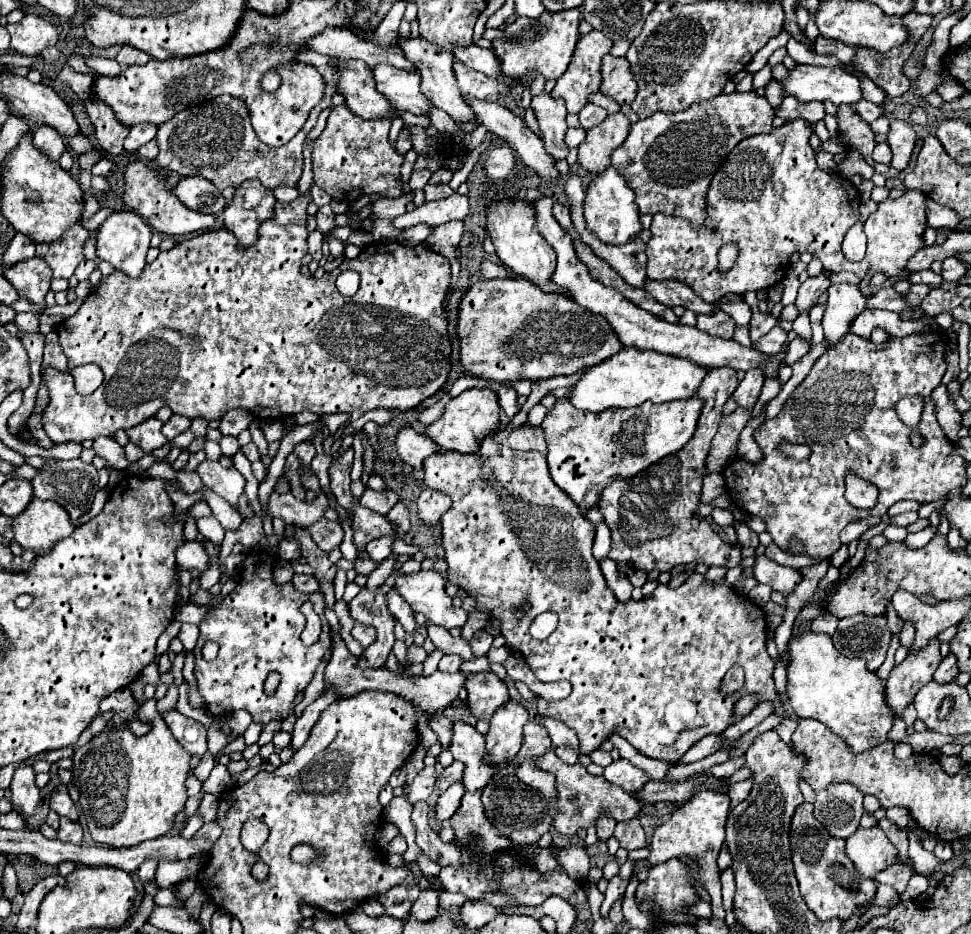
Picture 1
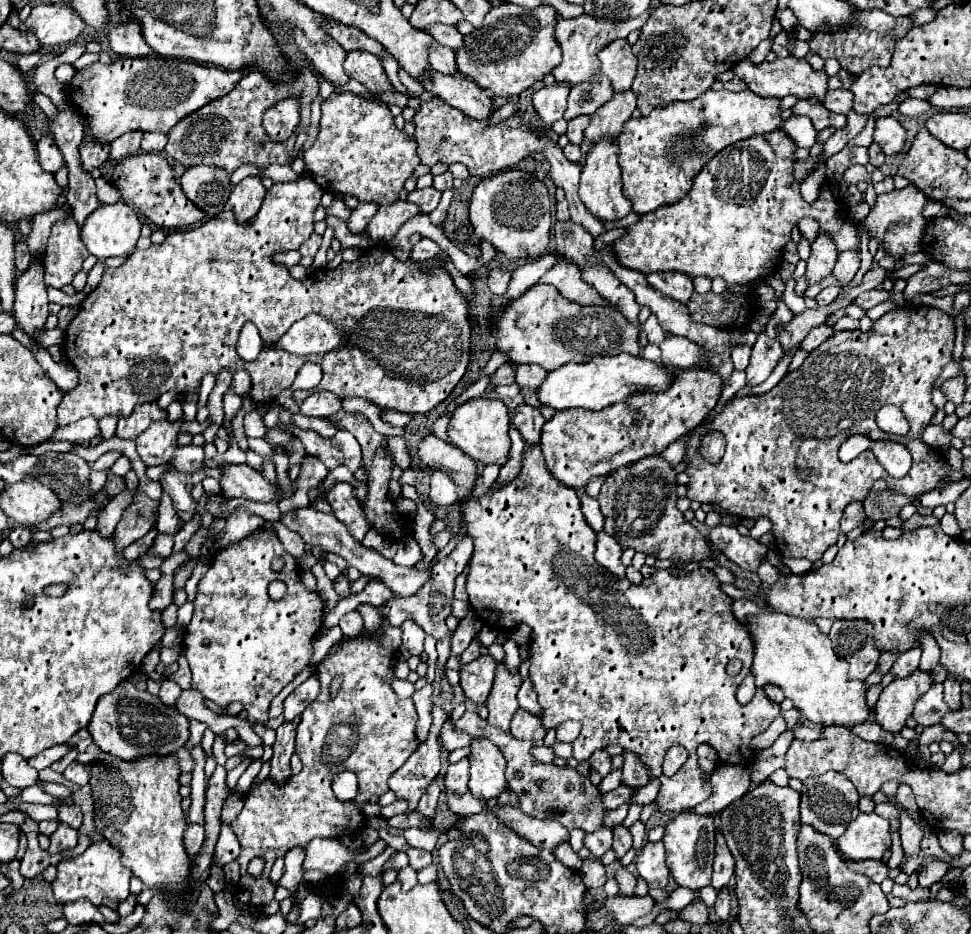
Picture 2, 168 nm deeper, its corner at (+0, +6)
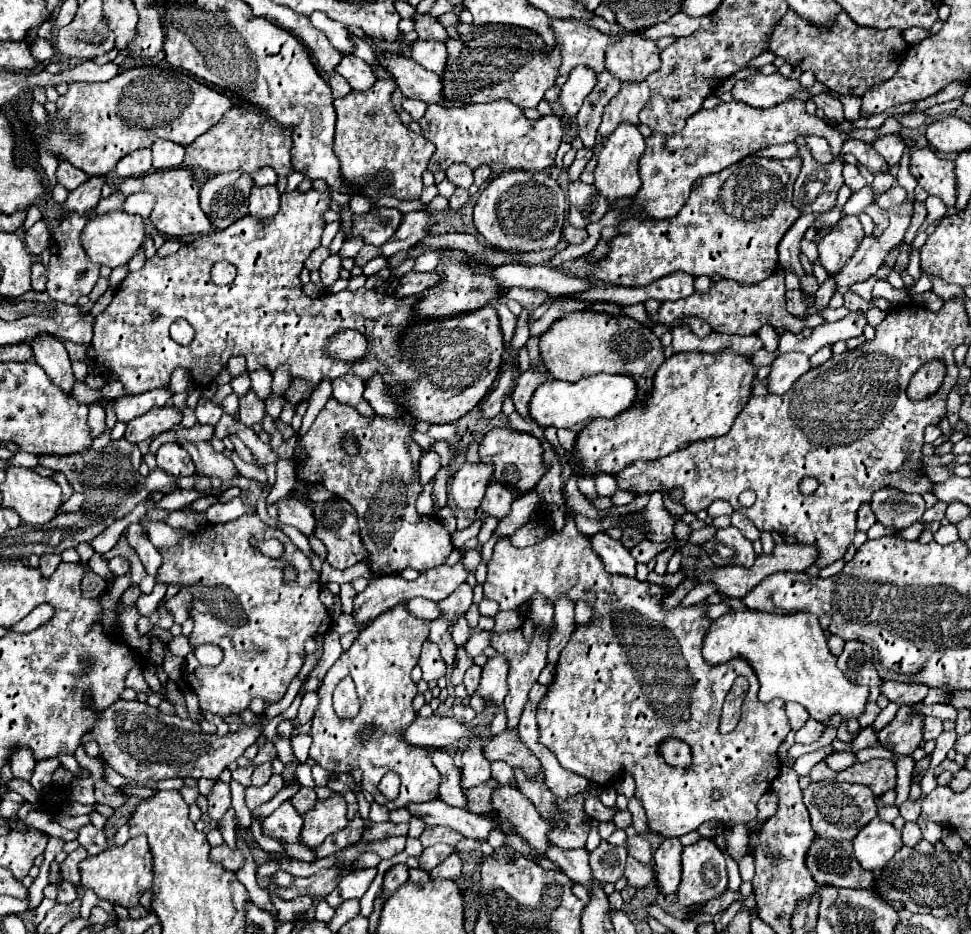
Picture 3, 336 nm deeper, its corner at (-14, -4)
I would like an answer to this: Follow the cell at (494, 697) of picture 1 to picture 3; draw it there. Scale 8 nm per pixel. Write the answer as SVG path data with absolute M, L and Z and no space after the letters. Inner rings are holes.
M498 654L490 658L482 668L482 680L480 680L480 686L476 688L476 694L482 696L486 702L502 704L508 694L506 678L508 678L508 664L504 656Z

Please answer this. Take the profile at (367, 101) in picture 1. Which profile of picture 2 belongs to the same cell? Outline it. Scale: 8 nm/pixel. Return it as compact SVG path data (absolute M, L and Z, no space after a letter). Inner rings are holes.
M292 30L292 34L294 34L296 46L306 54L306 58L312 62L318 74L322 74L326 80L330 80L336 86L342 86L348 82L348 76L344 74L342 64L336 64L336 62L342 62L346 56L344 48L338 42L330 40L330 42L312 44L310 40L306 40L302 30Z

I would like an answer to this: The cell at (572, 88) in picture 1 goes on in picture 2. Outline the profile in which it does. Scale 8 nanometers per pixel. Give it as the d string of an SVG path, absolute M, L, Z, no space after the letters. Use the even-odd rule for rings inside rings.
M646 10L646 14L640 14L638 18L628 18L626 22L598 22L594 18L590 18L588 14L582 14L578 18L558 18L556 28L554 28L554 38L558 40L558 46L562 48L562 62L552 70L556 82L566 82L570 86L580 84L584 80L588 80L592 74L596 74L600 70L600 62L598 62L598 52L610 44L616 38L626 38L630 32L640 30L640 26L644 26L646 18L650 16L650 10Z

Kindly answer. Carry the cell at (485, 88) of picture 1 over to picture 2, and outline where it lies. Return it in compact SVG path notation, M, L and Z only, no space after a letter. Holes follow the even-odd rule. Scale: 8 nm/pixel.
M434 44L428 50L428 62L432 66L432 70L442 72L442 74L456 74L456 62L454 62L454 50Z

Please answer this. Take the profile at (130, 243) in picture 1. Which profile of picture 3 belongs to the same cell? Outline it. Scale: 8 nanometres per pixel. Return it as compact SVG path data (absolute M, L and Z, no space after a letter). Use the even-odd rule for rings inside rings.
M116 210L104 216L92 216L80 236L82 246L88 254L88 258L96 264L104 264L110 268L118 268L118 266L126 266L132 256L138 252L138 248L142 248L144 242L144 220L140 214L126 214L124 210Z

